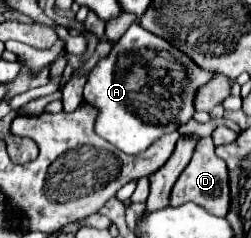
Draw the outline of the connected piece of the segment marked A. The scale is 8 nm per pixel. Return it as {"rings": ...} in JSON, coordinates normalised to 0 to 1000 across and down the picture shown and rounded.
{"rings":[[[530,97],[466,164],[450,214],[363,290],[331,408],[402,466],[386,559],[490,643],[538,651],[586,626],[649,559],[697,550],[769,492],[777,374],[841,324],[849,307],[809,307],[809,290],[689,189],[594,139],[554,97]]]}

